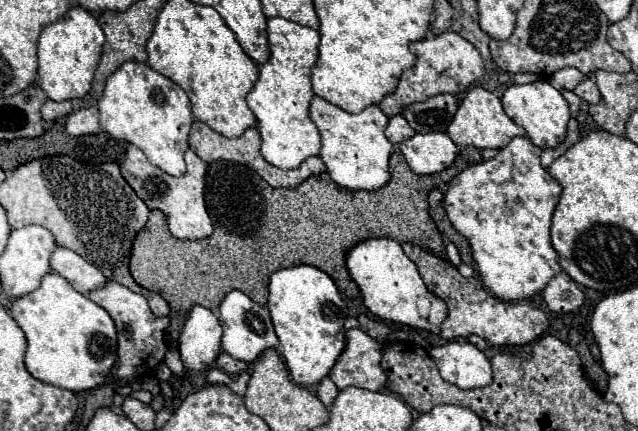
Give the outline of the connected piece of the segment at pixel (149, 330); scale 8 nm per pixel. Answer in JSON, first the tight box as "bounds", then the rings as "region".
{"bounds":[87,282,169,380],"region":[[[107,282],[103,288],[97,288],[87,294],[95,304],[105,308],[109,316],[115,320],[117,326],[117,336],[119,336],[119,368],[117,376],[121,380],[133,380],[141,374],[155,374],[157,366],[163,364],[167,346],[165,346],[165,328],[169,326],[169,316],[157,318],[145,300],[145,296],[131,292],[119,282]]]}

